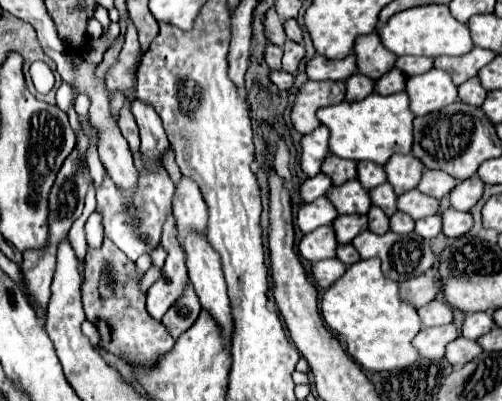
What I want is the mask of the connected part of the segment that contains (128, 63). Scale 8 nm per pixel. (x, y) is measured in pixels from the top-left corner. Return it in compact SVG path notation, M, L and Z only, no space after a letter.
M126 16L126 40L124 46L118 54L118 60L114 62L114 66L110 70L106 70L106 84L108 84L108 92L110 96L116 90L122 90L122 94L128 100L134 100L134 62L136 62L136 54L138 54L138 38L136 38L136 26L132 24L130 16Z

